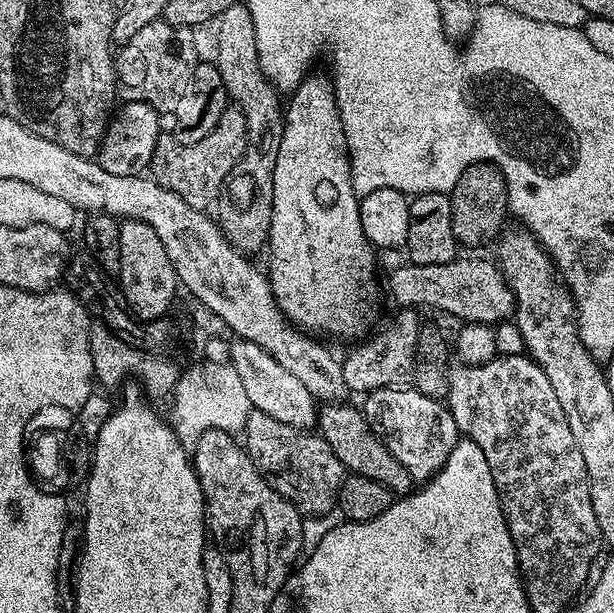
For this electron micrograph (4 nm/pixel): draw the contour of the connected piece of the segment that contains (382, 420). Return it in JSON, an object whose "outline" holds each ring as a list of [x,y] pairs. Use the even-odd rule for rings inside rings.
{"outline":[[[413,387],[374,389],[365,394],[364,401],[366,422],[373,427],[375,435],[384,442],[391,455],[400,459],[404,471],[408,471],[414,482],[429,481],[442,470],[444,463],[448,463],[448,455],[452,455],[452,447],[456,447],[460,434],[456,419],[452,419],[443,402]]]}

